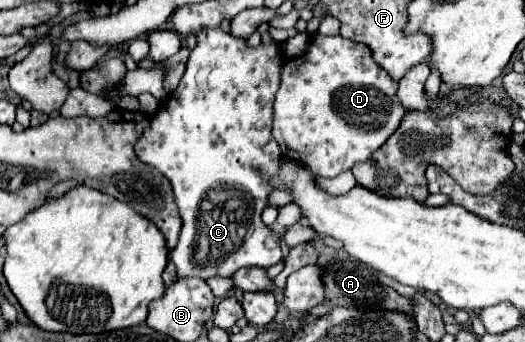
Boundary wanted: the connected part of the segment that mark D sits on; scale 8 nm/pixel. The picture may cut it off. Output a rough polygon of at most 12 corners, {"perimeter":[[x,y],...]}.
{"perimeter":[[313,35],[273,109],[319,177],[367,161],[405,115],[367,45]]}

